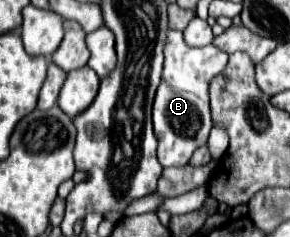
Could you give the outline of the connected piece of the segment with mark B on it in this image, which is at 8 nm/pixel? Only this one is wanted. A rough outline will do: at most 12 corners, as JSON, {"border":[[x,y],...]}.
{"border":[[169,31],[153,103],[163,167],[213,127],[209,85],[229,55]]}

